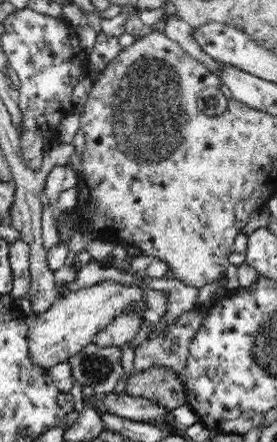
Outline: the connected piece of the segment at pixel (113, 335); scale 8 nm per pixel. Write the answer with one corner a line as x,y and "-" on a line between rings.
121,310
111,321
110,324
101,329
94,337
94,343
101,348
117,346
122,347
128,345
131,339
135,338
139,327
143,325
143,317
139,317
137,313
133,315
125,315

